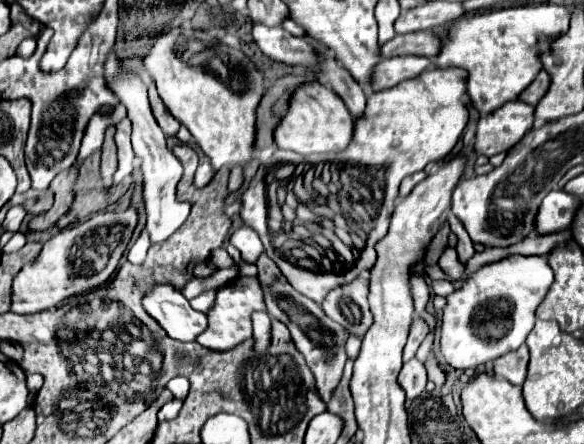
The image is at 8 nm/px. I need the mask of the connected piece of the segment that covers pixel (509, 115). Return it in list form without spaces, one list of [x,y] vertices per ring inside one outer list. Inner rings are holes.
[[[511,101],[495,113],[483,117],[477,129],[475,151],[479,155],[497,155],[517,145],[535,125],[535,107],[523,101]]]

